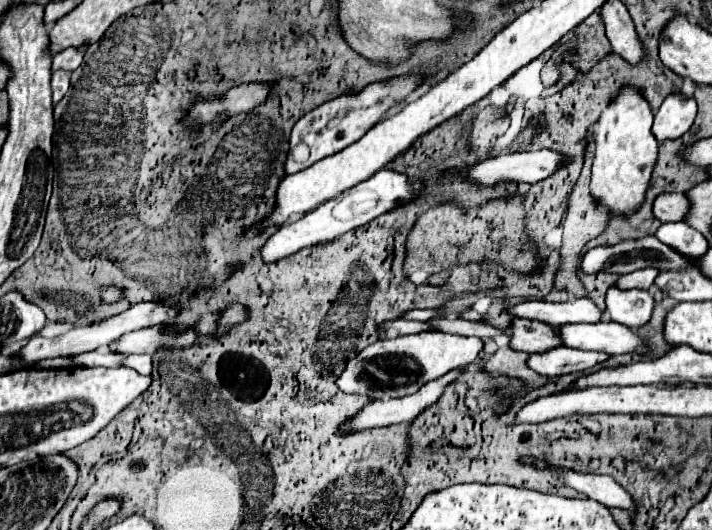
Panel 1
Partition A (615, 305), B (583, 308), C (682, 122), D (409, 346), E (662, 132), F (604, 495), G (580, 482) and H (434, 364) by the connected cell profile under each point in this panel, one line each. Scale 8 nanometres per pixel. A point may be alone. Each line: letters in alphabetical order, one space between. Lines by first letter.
A
B
C E
D H
F G

